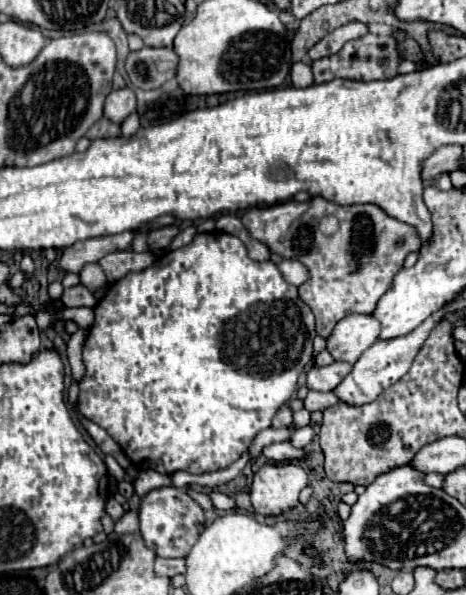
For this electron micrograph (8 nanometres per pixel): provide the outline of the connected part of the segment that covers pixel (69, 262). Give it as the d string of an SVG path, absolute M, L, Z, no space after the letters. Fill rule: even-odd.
M121 232L121 234L115 234L115 236L89 238L89 240L83 240L83 242L75 242L73 246L65 248L57 268L63 270L63 272L79 274L85 264L99 262L109 252L127 250L131 246L133 236L135 236L135 232Z

